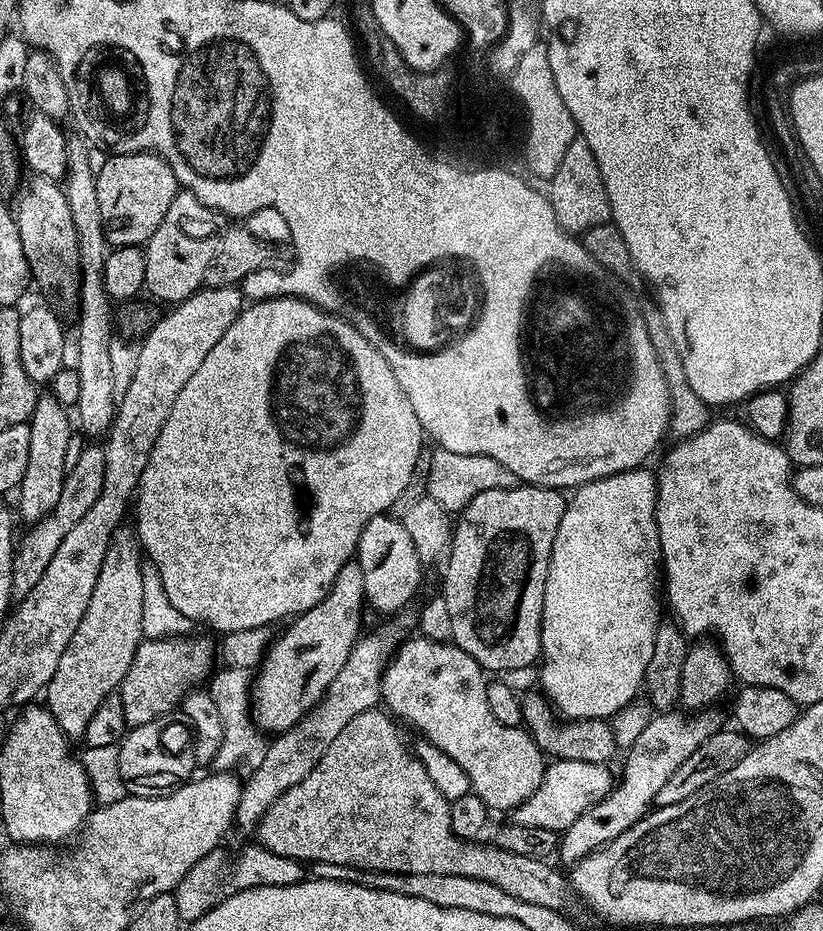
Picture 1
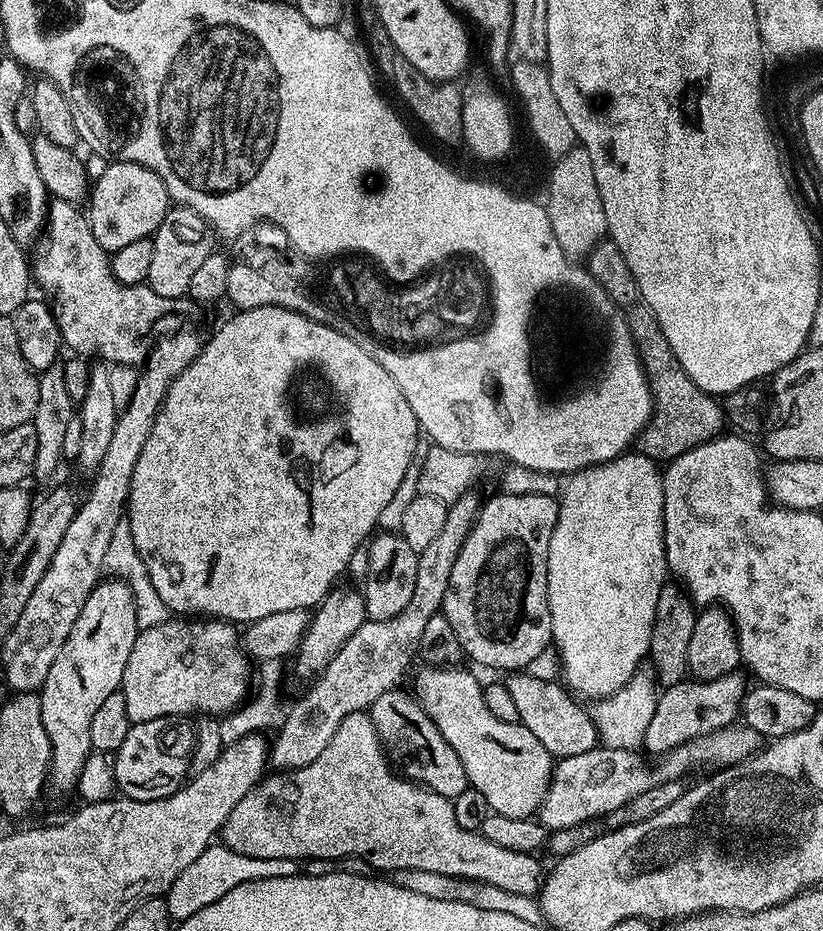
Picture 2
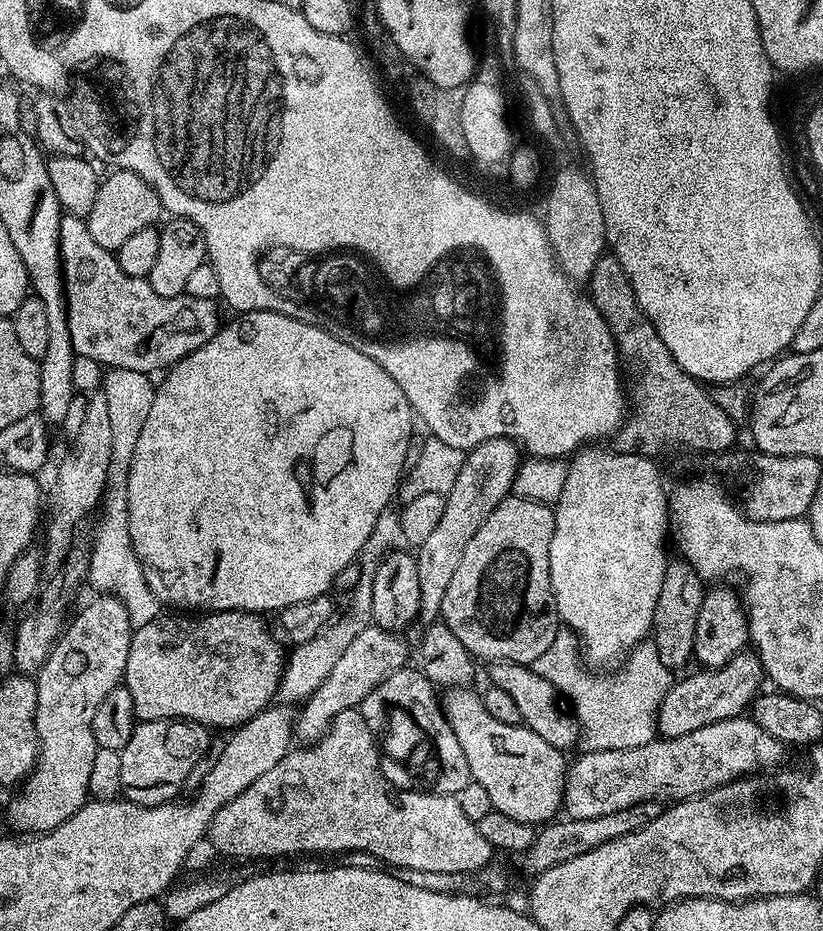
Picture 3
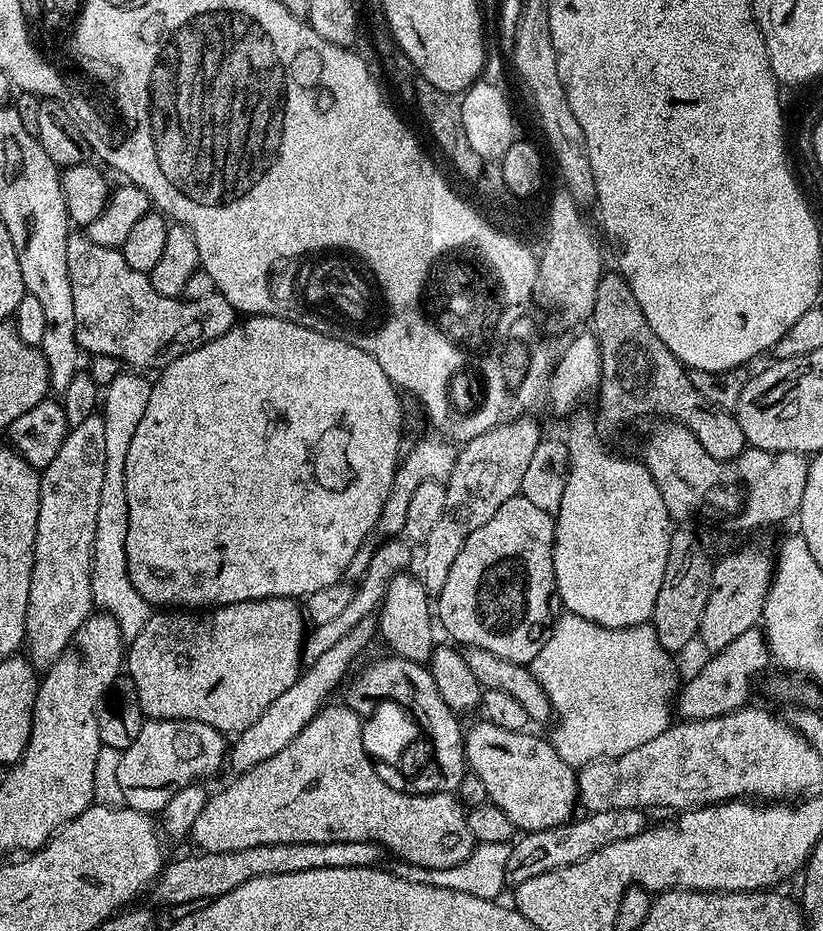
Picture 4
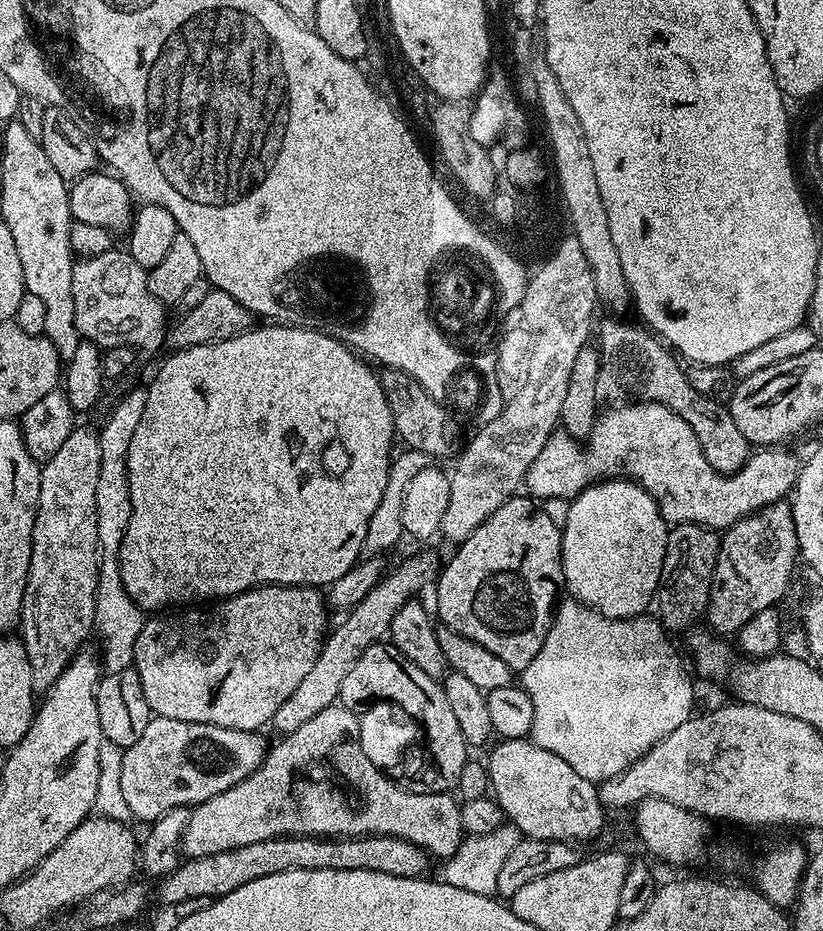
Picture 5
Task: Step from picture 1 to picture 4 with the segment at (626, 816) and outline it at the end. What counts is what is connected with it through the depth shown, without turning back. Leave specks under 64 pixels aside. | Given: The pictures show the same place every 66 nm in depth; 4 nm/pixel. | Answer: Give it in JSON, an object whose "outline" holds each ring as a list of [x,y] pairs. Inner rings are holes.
{"outline":[[[759,627],[745,630],[730,646],[709,655],[709,660],[689,678],[683,681],[674,700],[674,708],[681,721],[718,718],[722,714],[736,712],[749,703],[752,683],[770,668],[768,640]]]}

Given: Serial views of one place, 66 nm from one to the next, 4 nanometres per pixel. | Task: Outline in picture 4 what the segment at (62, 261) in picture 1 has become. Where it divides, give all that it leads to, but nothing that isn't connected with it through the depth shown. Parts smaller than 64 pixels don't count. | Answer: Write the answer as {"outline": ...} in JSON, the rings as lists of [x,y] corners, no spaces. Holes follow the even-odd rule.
{"outline":[[[86,234],[69,235],[66,242],[66,270],[70,290],[74,290],[74,326],[81,349],[97,356],[108,355],[136,370],[164,368],[174,362],[174,358],[182,358],[182,354],[222,338],[238,322],[236,308],[230,306],[230,302],[226,302],[219,292],[214,291],[208,298],[198,298],[197,301],[158,294],[152,285],[151,275],[134,270],[130,262],[126,262],[121,249],[98,246],[90,242]]]}

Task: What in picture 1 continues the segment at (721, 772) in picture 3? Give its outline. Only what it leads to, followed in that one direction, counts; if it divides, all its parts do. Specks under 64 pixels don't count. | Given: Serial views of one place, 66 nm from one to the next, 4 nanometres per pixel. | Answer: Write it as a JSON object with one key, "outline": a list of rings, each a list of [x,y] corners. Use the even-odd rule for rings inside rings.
{"outline":[[[553,759],[544,769],[544,777],[538,790],[534,790],[534,794],[530,794],[526,802],[512,809],[511,823],[538,826],[542,830],[563,833],[564,829],[569,828],[583,812],[590,810],[594,804],[612,793],[614,772],[612,776],[610,769],[608,764],[598,762],[570,762]]]}

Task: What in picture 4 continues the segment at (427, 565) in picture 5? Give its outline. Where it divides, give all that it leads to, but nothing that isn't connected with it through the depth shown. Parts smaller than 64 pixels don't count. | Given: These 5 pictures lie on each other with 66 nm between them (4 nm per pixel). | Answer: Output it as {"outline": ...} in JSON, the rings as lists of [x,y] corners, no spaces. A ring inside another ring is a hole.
{"outline":[[[371,615],[366,616],[336,646],[332,646],[316,662],[309,663],[294,686],[290,686],[290,690],[284,691],[279,698],[274,698],[274,702],[270,702],[270,706],[262,710],[262,718],[258,718],[258,722],[239,733],[233,739],[236,740],[233,744],[231,741],[230,768],[232,764],[233,773],[250,772],[254,766],[266,762],[266,758],[274,758],[278,750],[286,750],[286,746],[290,746],[290,742],[294,742],[298,734],[302,734],[304,727],[318,715],[321,708],[333,699],[332,691],[343,680],[360,651],[371,642],[372,636],[374,640],[377,632],[377,621]]]}

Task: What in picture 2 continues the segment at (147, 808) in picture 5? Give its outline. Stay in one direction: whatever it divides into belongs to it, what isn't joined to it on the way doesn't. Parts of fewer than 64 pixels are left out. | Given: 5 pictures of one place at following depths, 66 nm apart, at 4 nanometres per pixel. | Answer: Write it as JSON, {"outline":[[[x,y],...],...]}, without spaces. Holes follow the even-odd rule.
{"outline":[[[176,718],[151,720],[141,724],[132,724],[123,740],[120,749],[114,753],[112,769],[116,775],[116,788],[130,800],[161,800],[173,796],[179,788],[183,788],[189,779],[188,767],[194,747],[194,728],[191,723],[181,722]]]}

